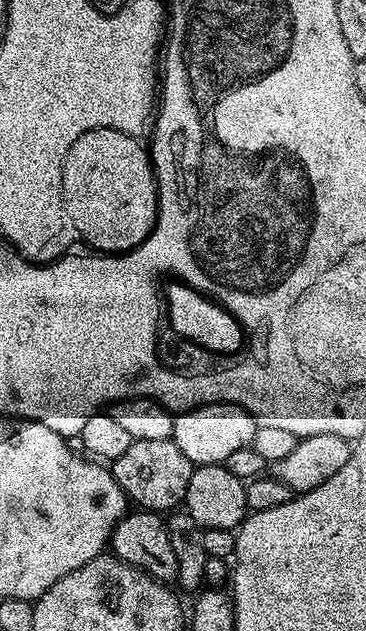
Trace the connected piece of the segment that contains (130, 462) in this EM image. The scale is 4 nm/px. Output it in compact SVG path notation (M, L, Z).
M142 439L132 441L130 448L111 462L112 477L122 487L133 506L161 515L183 506L186 487L190 487L193 463L178 451L170 439Z

